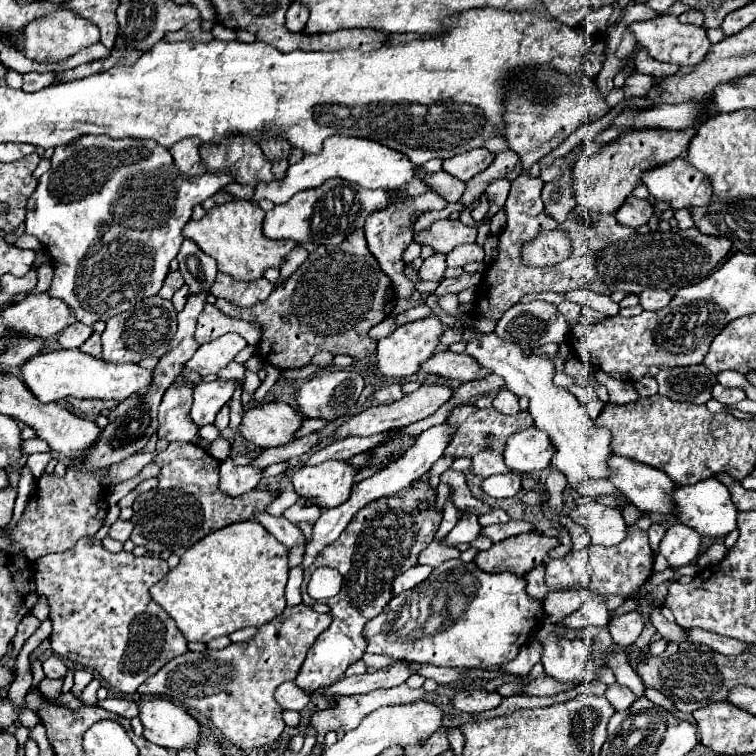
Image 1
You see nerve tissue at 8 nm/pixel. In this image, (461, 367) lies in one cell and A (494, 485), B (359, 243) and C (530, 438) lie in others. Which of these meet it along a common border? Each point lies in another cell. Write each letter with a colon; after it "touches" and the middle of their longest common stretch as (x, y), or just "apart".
A: apart
B: apart
C: apart

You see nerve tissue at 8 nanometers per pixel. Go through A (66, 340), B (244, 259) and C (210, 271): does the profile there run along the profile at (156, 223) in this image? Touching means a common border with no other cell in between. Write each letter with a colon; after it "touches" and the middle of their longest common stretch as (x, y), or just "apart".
A: touches (83, 322)
B: touches (182, 228)
C: touches (179, 249)

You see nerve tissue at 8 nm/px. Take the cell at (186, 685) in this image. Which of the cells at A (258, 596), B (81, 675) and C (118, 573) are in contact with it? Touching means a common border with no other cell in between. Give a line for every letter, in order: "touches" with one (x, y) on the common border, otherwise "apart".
A: touches (273, 619)
B: apart
C: touches (159, 669)

